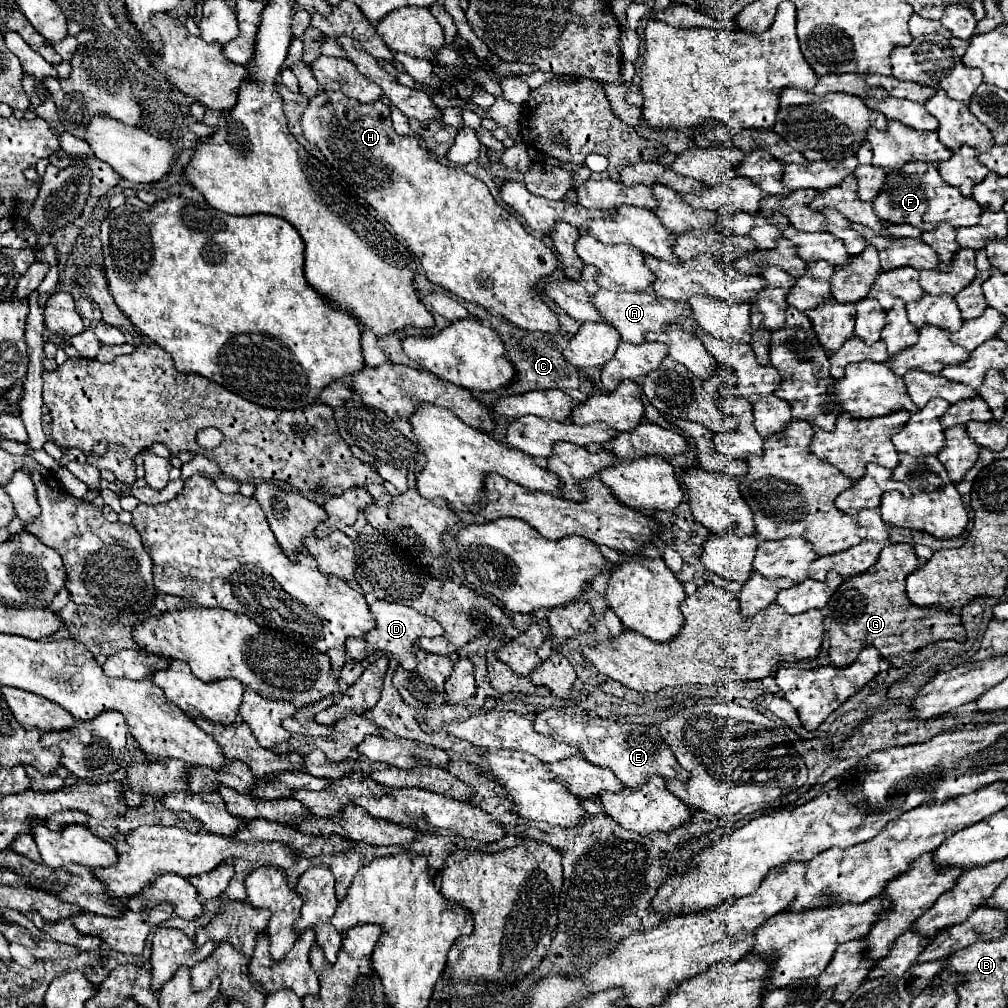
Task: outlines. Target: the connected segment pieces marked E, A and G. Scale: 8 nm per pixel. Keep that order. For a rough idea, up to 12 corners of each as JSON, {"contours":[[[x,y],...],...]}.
{"contours":[[[538,709],[538,733],[638,789],[690,779],[658,727]],[[600,289],[592,297],[622,341],[642,343],[692,317],[688,303],[654,291]],[[908,543],[828,601],[830,661],[872,645],[892,667],[940,639],[966,641],[958,615],[906,597],[920,567]]]}

